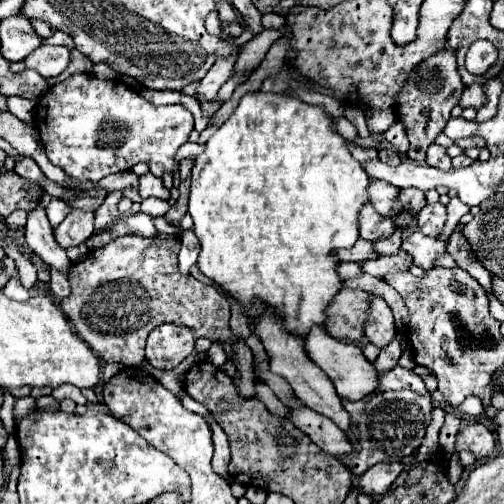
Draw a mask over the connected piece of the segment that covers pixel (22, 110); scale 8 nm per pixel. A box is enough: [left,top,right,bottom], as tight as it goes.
[8,96,36,122]

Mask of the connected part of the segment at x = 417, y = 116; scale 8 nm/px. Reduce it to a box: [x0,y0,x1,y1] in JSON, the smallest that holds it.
[396,48,464,162]

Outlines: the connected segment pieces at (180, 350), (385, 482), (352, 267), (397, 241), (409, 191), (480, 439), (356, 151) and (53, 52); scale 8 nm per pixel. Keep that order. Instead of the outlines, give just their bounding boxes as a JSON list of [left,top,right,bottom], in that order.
[[146,324,194,370],[358,462,404,496],[338,262,364,280],[374,230,404,256],[400,188,426,214],[456,423,496,458],[346,140,378,164],[24,44,70,78]]

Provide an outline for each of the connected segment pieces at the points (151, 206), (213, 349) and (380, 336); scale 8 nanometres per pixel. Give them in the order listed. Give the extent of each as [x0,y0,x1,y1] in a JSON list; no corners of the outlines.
[[142,198,170,216],[208,342,226,366],[366,296,396,348]]

